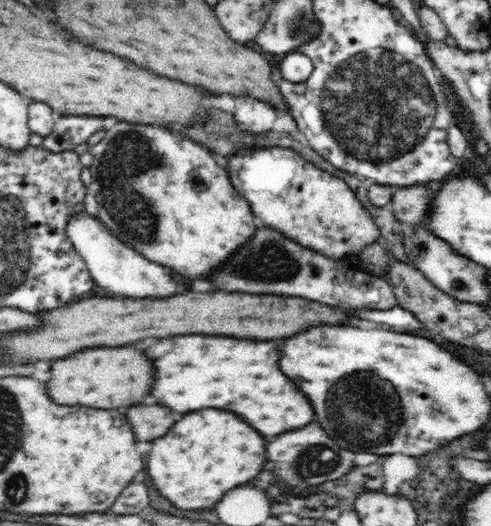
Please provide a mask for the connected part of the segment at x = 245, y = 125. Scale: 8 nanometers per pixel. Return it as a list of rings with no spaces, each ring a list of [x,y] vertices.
[[[240,95],[234,97],[234,121],[246,132],[264,133],[274,129],[276,112],[270,104],[254,99],[253,97]]]

